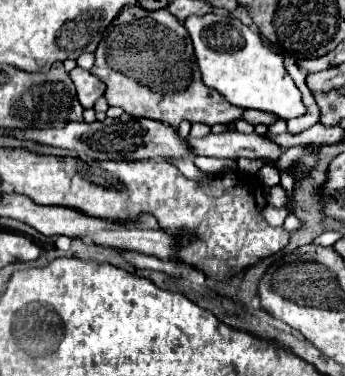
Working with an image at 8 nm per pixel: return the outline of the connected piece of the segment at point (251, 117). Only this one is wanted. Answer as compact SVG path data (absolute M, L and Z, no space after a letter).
M244 110L242 112L242 116L240 116L242 120L246 120L246 122L250 122L250 124L272 124L272 122L276 122L278 118L274 118L272 114L266 114L266 112L260 112L260 110Z

